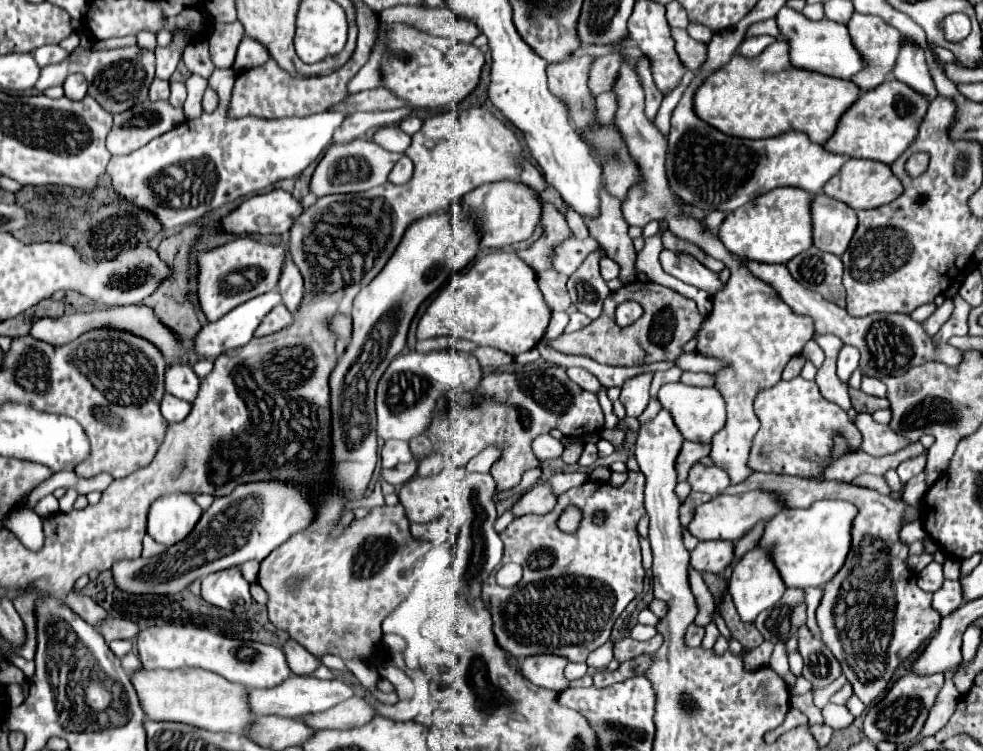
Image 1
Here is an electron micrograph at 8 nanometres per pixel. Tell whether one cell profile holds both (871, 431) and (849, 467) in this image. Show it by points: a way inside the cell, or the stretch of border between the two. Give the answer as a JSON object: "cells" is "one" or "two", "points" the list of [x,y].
{"cells":"two","points":[[861,449],[866,454],[879,458],[895,454],[896,452],[899,452],[900,450],[907,448],[911,444]]}

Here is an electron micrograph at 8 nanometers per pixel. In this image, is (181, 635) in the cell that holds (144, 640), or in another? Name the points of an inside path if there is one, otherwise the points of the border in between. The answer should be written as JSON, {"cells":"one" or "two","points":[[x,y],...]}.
{"cells":"one","points":[[166,649]]}

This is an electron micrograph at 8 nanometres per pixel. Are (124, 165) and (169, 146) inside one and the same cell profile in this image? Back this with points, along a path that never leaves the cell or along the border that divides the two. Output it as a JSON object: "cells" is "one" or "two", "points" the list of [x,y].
{"cells":"one","points":[[149,163]]}

